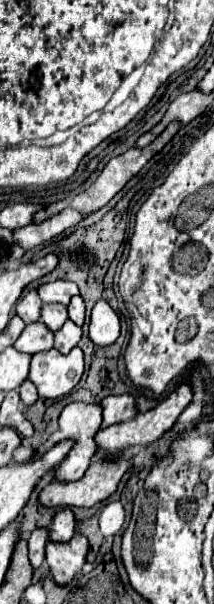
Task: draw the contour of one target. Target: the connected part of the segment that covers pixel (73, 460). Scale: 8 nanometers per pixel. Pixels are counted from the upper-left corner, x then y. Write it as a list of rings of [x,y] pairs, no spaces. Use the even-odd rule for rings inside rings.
[[[70,403],[70,405],[64,407],[64,411],[60,413],[60,419],[58,419],[58,431],[38,449],[38,455],[40,455],[46,449],[50,449],[54,443],[62,441],[62,439],[74,439],[72,451],[68,453],[68,457],[64,459],[64,463],[56,469],[56,479],[58,481],[76,481],[76,479],[80,479],[86,473],[86,469],[90,467],[92,457],[98,451],[94,435],[98,433],[100,425],[102,425],[102,407],[98,403],[92,403],[92,405],[90,403]]]

